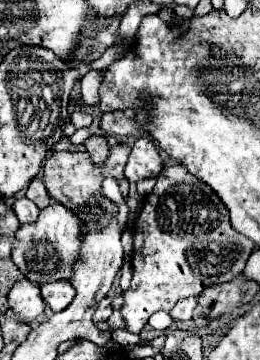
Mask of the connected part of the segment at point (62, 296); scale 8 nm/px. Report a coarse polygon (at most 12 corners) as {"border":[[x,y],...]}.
{"border":[[67,281],[41,285],[43,301],[63,311],[75,295]]}

